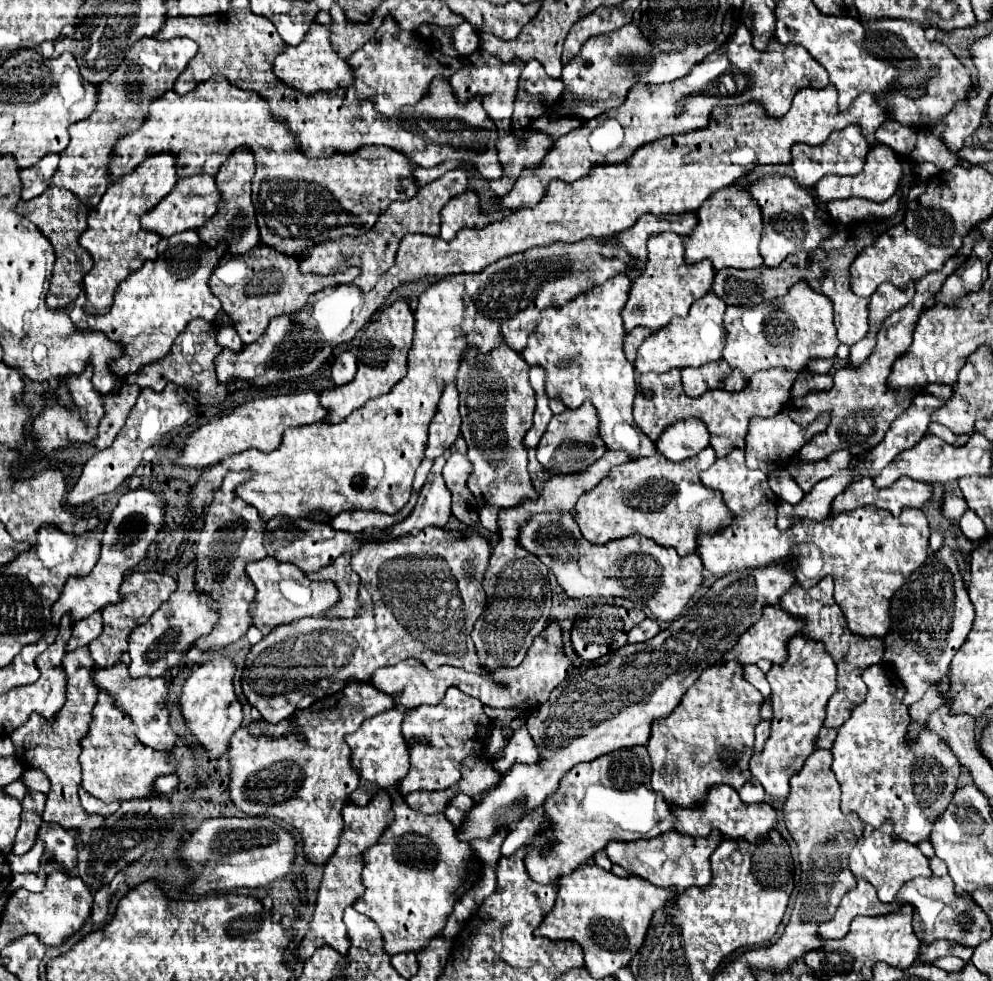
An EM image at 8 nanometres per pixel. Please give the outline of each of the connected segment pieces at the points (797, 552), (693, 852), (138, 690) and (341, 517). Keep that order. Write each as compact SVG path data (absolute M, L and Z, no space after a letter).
M733 449L727 457L717 459L715 465L701 473L701 483L709 489L719 489L727 507L737 517L731 527L717 533L717 547L711 547L711 535L701 535L699 555L707 571L721 577L745 567L753 569L771 561L781 561L785 553L791 551L797 559L797 583L806 589L818 583L818 575L833 575L835 601L855 635L885 637L885 633L889 633L889 601L893 599L893 593L905 585L911 573L927 559L929 525L923 511L905 509L899 517L893 517L891 513L869 505L831 515L827 521L819 523L801 519L791 529L779 531L775 511L777 497L763 471L745 467L743 449Z
M677 831L663 833L661 837L653 837L653 841L631 841L631 843L609 843L605 847L611 863L621 865L627 873L643 877L653 885L671 885L677 889L687 887L701 887L711 881L711 867L709 857L721 843L721 833L711 831L707 837L687 837Z
M119 661L117 665L113 665L111 669L99 669L93 673L93 681L97 687L109 691L111 695L115 695L117 703L125 709L125 713L133 719L135 723L135 735L141 739L141 743L153 747L153 749L165 749L171 751L177 741L179 735L171 731L171 723L169 723L169 709L167 709L167 697L169 697L169 687L167 681L161 677L141 677L141 679L133 679L127 673L127 667L123 661Z
M413 493L409 505L403 511L399 511L397 515L385 515L385 513L379 513L379 511L361 510L341 512L333 518L331 526L334 529L347 530L353 533L358 533L368 528L388 529L401 522L411 513L415 501L417 501L417 495Z

